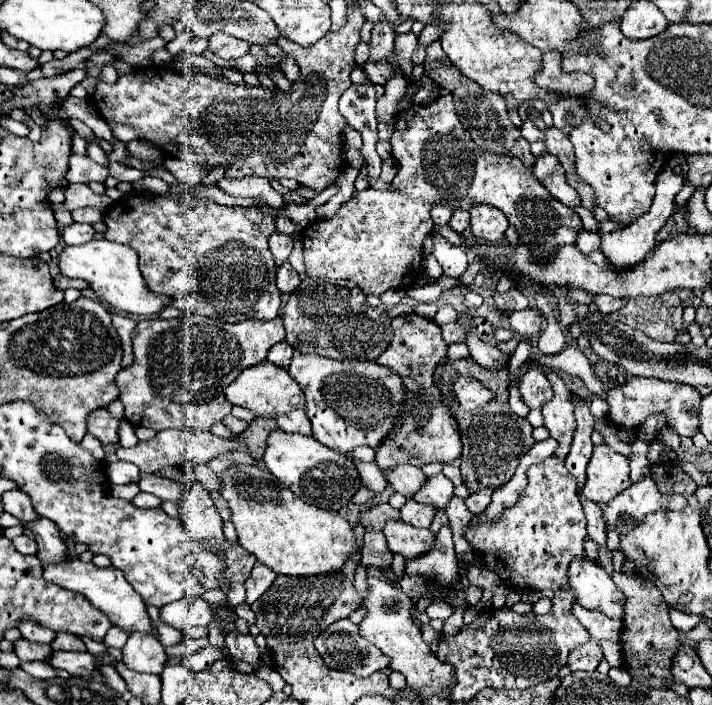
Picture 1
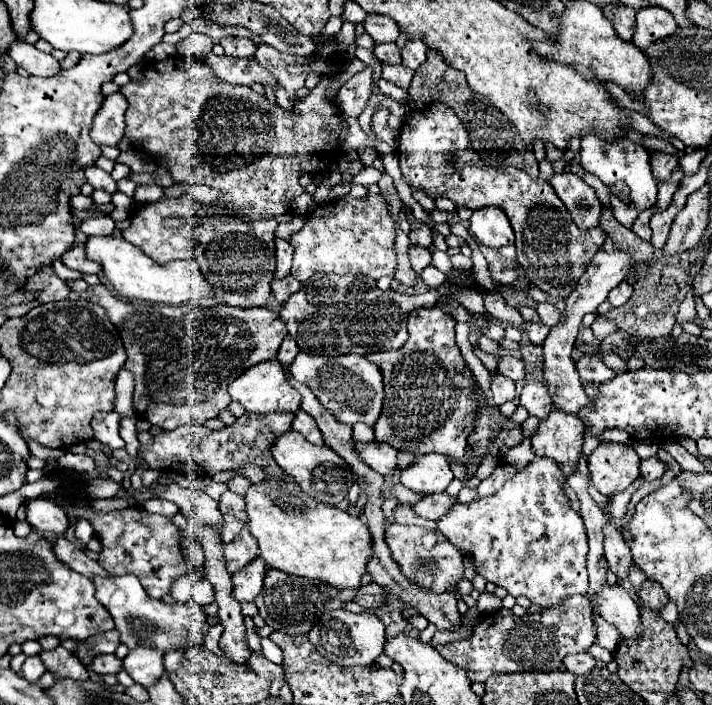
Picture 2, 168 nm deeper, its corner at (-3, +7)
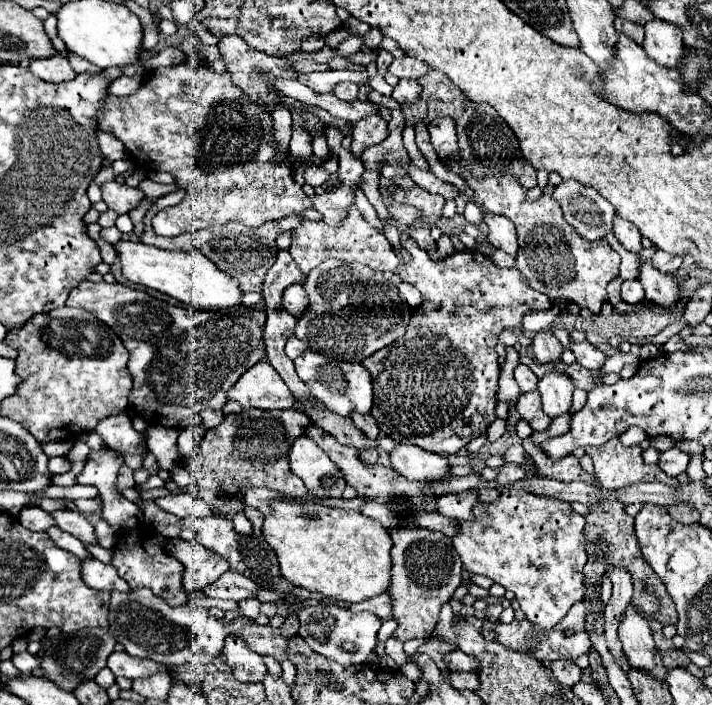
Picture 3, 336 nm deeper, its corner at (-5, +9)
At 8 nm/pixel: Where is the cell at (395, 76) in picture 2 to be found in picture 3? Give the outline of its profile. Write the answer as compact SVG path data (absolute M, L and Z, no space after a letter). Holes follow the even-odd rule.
M400 80L398 86L396 86L394 92L392 92L392 98L394 98L398 104L418 102L420 92L422 92L422 86L420 86L418 82L414 82L414 80Z

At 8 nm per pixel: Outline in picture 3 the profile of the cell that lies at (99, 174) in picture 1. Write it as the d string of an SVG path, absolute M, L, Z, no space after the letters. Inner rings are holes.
M114 180L102 184L102 200L114 212L128 214L130 210L134 210L140 204L142 198L144 198L144 194L140 188L130 188L130 186L118 184Z

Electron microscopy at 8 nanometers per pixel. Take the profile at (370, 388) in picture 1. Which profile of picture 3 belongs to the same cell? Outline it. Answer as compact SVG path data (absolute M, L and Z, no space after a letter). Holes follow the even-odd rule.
M306 350L298 360L294 360L296 372L300 380L310 388L310 394L318 398L328 410L348 416L350 412L370 412L372 408L372 378L368 370L364 370L362 364L352 362L338 362L332 358L326 358L322 354L314 354Z

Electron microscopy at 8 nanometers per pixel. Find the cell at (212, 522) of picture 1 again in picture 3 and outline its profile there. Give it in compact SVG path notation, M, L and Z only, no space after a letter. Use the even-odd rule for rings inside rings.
M228 638L226 646L222 650L222 660L232 670L234 678L238 682L262 682L268 674L266 664L260 654L254 654L248 650L246 642L242 638Z

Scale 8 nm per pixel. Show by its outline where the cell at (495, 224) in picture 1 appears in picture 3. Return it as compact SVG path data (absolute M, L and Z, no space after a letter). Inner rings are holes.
M486 214L484 222L490 228L488 234L488 242L496 248L502 250L510 256L516 256L518 252L518 242L516 242L516 230L514 230L514 222L510 222L508 218L496 216L496 214Z

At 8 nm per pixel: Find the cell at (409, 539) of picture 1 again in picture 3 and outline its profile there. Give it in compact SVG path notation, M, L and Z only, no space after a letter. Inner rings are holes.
M396 528L390 532L394 546L392 546L392 570L390 570L390 600L392 600L392 614L398 622L398 628L394 630L392 638L398 638L400 642L414 640L414 638L428 638L438 622L438 612L442 604L446 604L458 584L462 582L462 560L458 558L458 552L452 546L452 540L444 536L442 532L426 530L426 528Z

